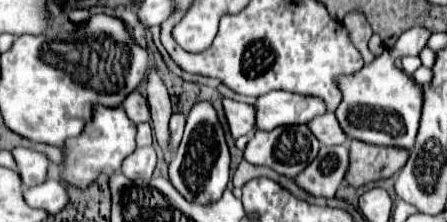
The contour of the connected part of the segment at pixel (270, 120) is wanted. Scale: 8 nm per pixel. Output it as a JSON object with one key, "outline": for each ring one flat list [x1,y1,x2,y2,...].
{"outline":[[271,91,267,95,261,95,255,103,255,109,257,109,257,129,265,131,271,131,279,125,309,123,311,117,327,113,327,105,319,97,285,91]]}

